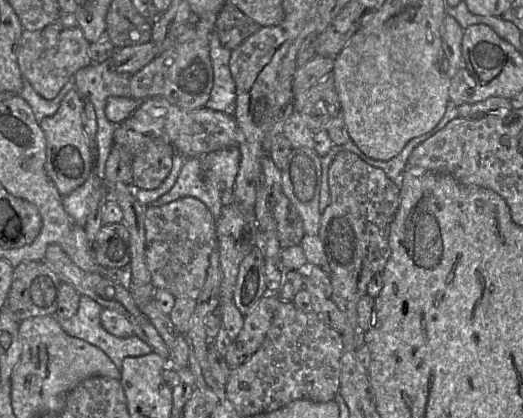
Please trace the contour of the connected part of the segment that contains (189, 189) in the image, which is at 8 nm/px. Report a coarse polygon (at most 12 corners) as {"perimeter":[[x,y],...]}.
{"perimeter":[[231,146],[188,158],[174,186],[154,203],[184,197],[203,202],[217,219],[219,183],[232,188],[240,151]]}

